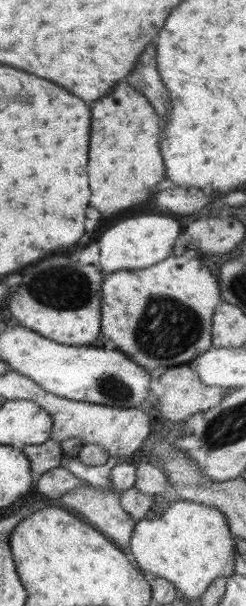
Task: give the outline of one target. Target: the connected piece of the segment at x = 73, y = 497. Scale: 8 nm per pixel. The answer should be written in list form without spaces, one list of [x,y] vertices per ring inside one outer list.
[[[86,484],[86,487],[78,487],[62,495],[60,503],[70,507],[71,512],[90,523],[115,545],[128,547],[137,522],[122,510],[118,492],[102,491]]]

